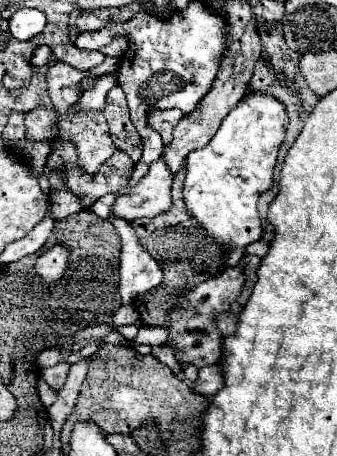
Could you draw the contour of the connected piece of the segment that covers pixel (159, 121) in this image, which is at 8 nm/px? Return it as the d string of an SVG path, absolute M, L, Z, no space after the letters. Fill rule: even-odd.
M155 110L149 116L149 124L161 134L163 144L169 144L173 140L173 128L181 118L183 118L181 110Z

